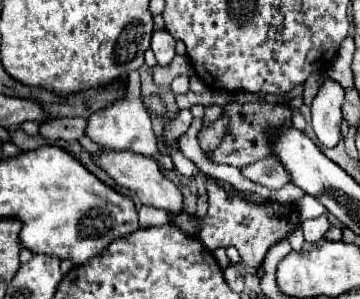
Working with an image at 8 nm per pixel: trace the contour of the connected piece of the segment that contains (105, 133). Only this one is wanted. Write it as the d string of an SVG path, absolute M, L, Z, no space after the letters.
M132 71L128 75L128 97L116 101L108 109L100 109L100 111L96 111L96 113L90 115L88 127L86 127L86 135L94 143L98 143L102 147L112 147L116 151L120 151L120 149L132 149L136 153L142 153L142 155L148 155L148 157L156 159L162 169L174 169L174 163L172 163L170 155L160 153L158 139L156 139L154 129L152 129L150 115L142 107L142 99L140 99L140 73L138 71Z

